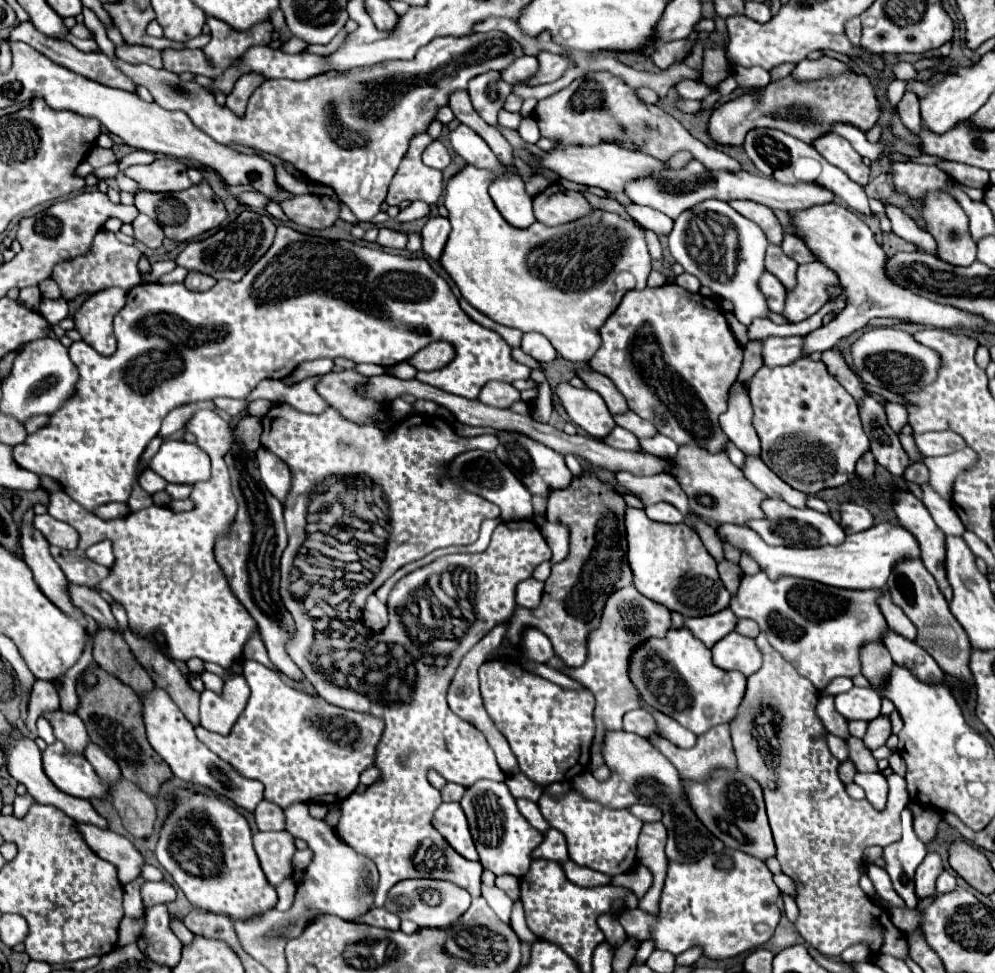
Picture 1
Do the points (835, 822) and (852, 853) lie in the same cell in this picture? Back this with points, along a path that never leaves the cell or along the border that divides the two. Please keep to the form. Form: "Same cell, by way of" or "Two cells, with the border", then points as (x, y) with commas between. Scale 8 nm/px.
Same cell, by way of (842, 836)

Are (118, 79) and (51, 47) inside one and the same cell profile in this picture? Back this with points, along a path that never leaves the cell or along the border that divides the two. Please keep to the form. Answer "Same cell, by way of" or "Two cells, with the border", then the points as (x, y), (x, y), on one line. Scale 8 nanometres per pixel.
Same cell, by way of (84, 65)

